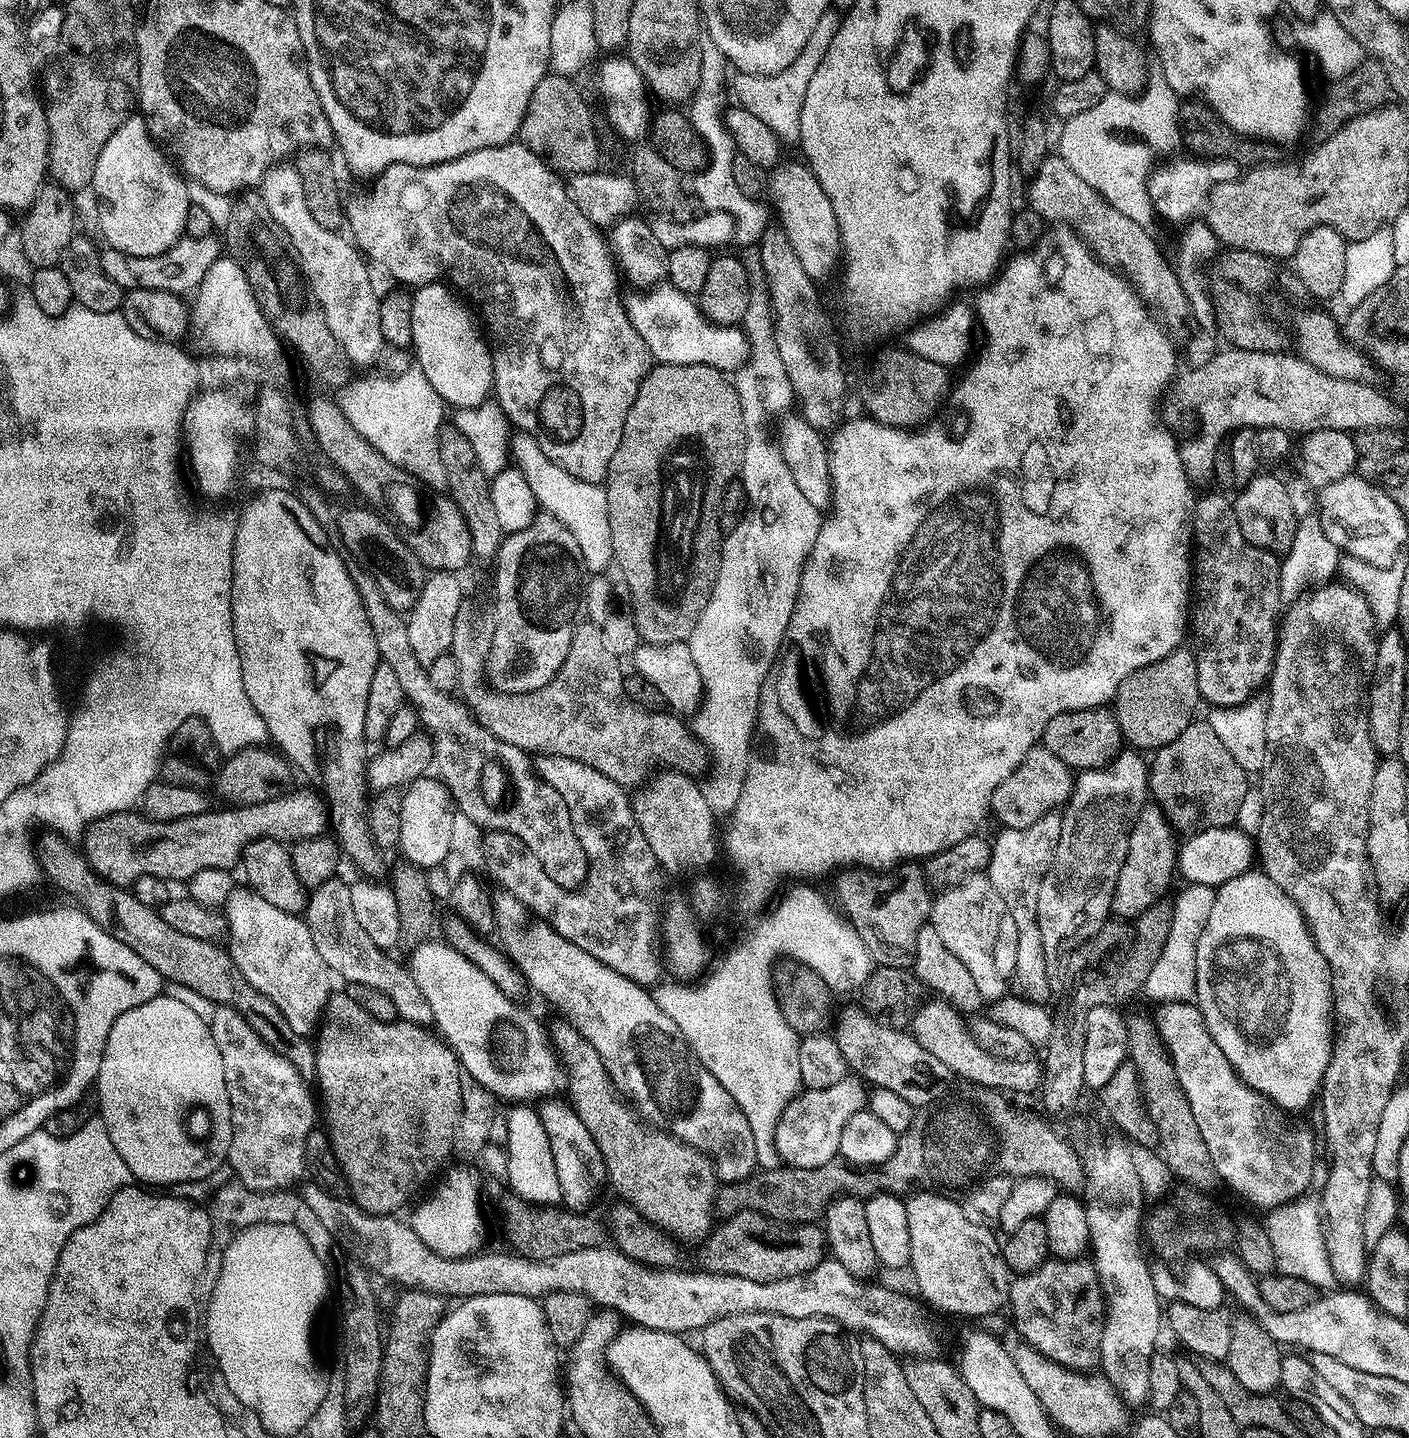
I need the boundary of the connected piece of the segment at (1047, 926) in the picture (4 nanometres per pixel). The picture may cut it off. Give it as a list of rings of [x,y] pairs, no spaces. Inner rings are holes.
[[[1124,750],[1100,768],[1081,771],[1072,785],[1072,795],[1062,808],[1062,834],[1052,853],[1052,865],[1038,886],[1038,930],[1042,930],[1045,949],[1052,950],[1061,944],[1079,946],[1093,940],[1104,925],[1109,923],[1111,900],[1118,882],[1118,874],[1126,859],[1131,830],[1150,800],[1148,773],[1150,764],[1136,750]]]

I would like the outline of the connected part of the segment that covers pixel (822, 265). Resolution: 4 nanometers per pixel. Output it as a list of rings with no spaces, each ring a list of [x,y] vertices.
[[[784,164],[771,169],[772,194],[780,210],[779,223],[790,238],[790,244],[794,246],[794,254],[798,254],[802,267],[806,269],[806,274],[810,274],[812,280],[823,282],[839,264],[840,267],[842,264],[840,227],[838,218],[834,218],[830,198],[826,198],[826,190],[822,190],[811,168],[800,164],[796,166]]]

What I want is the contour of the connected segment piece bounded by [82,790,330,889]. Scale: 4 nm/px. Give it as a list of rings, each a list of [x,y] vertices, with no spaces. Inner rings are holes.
[[[289,790],[266,802],[241,804],[194,814],[177,820],[152,820],[136,810],[115,812],[93,820],[82,833],[82,853],[99,879],[120,888],[135,885],[138,878],[153,876],[165,882],[191,880],[198,870],[235,869],[251,840],[270,838],[281,842],[319,836],[329,827],[326,804],[315,791]]]

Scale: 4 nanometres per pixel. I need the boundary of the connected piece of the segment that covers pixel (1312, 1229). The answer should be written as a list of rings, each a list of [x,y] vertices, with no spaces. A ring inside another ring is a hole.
[[[1311,1191],[1303,1192],[1289,1204],[1280,1204],[1277,1208],[1271,1209],[1267,1216],[1266,1227],[1270,1246],[1274,1246],[1276,1272],[1281,1276],[1304,1280],[1316,1290],[1335,1289],[1338,1278],[1333,1275],[1326,1254],[1319,1195],[1313,1194]]]

